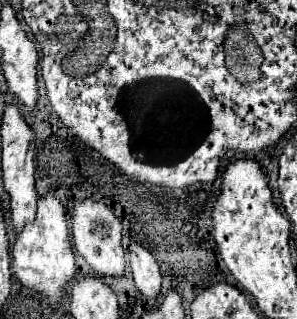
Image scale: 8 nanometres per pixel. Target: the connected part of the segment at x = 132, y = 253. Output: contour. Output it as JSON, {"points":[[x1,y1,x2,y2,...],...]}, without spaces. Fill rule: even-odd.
{"points":[[131,242,129,246,129,264,135,278,137,290,143,294,143,298,161,298,161,272,155,258,137,242]]}

